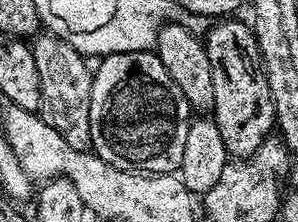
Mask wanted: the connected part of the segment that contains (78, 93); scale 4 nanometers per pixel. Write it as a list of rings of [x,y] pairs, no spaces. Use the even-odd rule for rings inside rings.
[[[47,31],[41,32],[31,42],[34,64],[38,66],[38,87],[40,88],[40,118],[70,147],[87,150],[92,144],[90,139],[90,91],[92,75],[86,71],[85,54],[79,53],[70,43]]]

